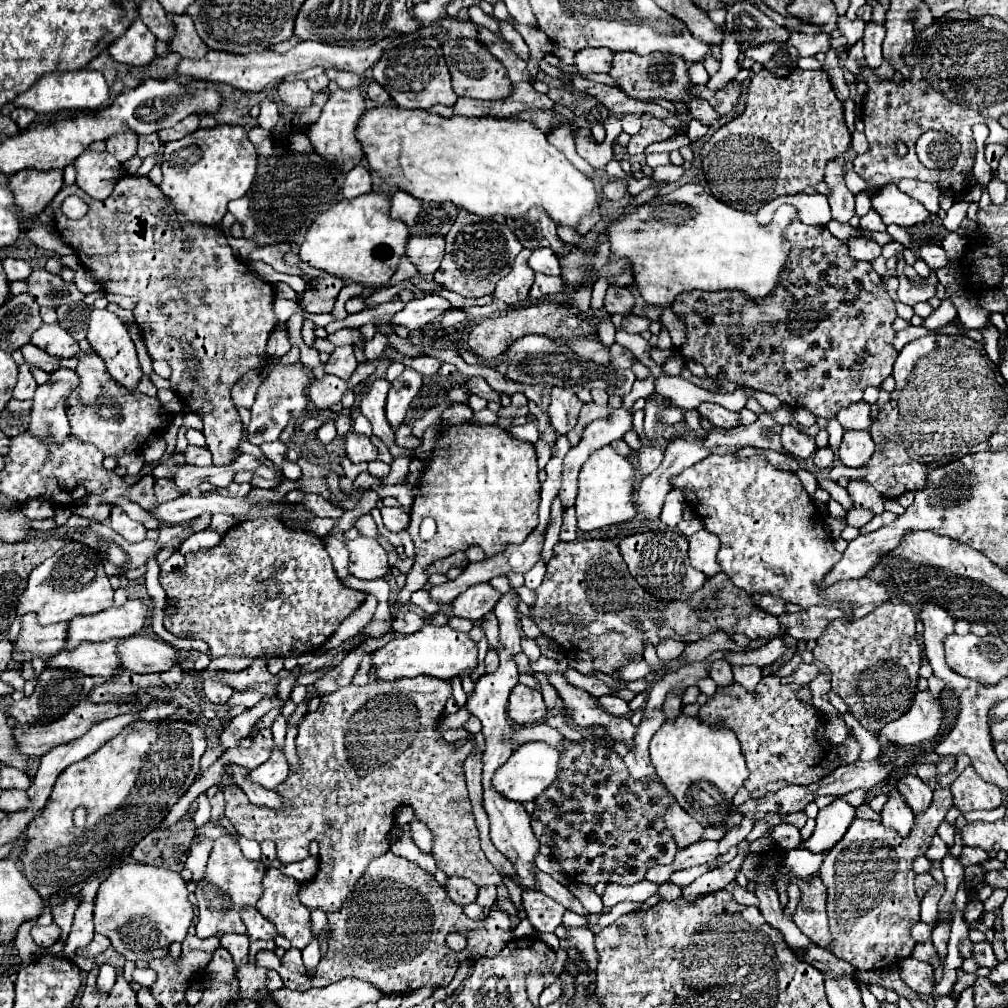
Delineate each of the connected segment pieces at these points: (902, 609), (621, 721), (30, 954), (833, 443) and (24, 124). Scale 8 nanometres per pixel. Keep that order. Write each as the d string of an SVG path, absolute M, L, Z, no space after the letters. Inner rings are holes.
M885 603L863 619L830 622L813 649L813 655L831 669L833 691L849 705L851 715L871 733L899 719L911 707L917 693L921 649L915 621L915 613L909 605Z
M611 717L609 725L605 725L605 729L607 729L607 735L613 741L623 741L629 747L633 747L633 737L637 733L637 727L631 725L629 719L625 719L625 717Z
M25 921L25 923L17 929L17 935L15 935L17 953L19 953L19 957L21 957L25 963L33 961L33 957L41 953L41 947L37 947L37 943L33 943L33 937L29 935L29 931L31 931L33 925L35 925L35 921Z
M833 417L833 419L829 419L827 431L829 431L829 447L831 447L831 449L837 449L839 443L841 443L841 437L843 437L843 433L845 433L845 429L843 429L841 423Z
M13 109L11 119L17 123L19 129L27 129L35 121L35 113L31 109Z

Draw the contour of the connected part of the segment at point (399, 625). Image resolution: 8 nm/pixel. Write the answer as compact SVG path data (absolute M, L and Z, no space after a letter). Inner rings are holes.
M403 611L403 613L397 613L397 617L393 621L393 631L407 635L407 633L419 631L423 625L425 625L425 619L419 613Z

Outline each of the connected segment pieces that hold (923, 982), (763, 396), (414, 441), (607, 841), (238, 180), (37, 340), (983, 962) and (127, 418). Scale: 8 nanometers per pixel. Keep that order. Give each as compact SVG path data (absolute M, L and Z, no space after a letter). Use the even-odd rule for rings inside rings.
M913 957L899 963L899 977L915 993L931 995L935 987L935 969L929 963L917 961Z
M745 389L745 391L749 391L761 403L761 407L765 411L773 411L773 409L779 409L783 405L775 395L769 395L769 393L763 393L763 391L755 391L755 389Z
M401 425L401 427L397 429L397 433L395 433L395 443L397 443L397 445L401 445L401 447L417 449L423 441L421 441L421 439L417 439L417 437L413 437L413 431L411 431L411 427L409 427L409 425Z
M581 741L581 743L569 743L569 747L565 747L565 751L561 753L561 771L557 771L557 783L553 783L553 787L549 787L545 793L541 793L535 801L535 811L531 815L531 827L533 827L533 833L535 837L543 843L543 845L549 845L553 849L553 859L565 869L567 877L573 881L573 883L583 883L583 885L589 885L589 887L595 887L597 883L621 883L621 885L633 885L633 883L639 883L645 879L645 871L649 871L649 867L655 867L655 865L669 865L673 863L675 859L675 853L677 853L677 843L673 839L673 835L669 835L669 829L665 827L665 821L661 819L663 815L663 809L669 807L669 799L671 793L661 787L659 783L645 783L645 779L633 779L623 763L623 759L613 751L613 747L603 747L599 743L593 743L593 741Z
M219 125L215 129L199 129L193 135L187 135L179 141L171 141L163 149L161 157L161 173L163 181L157 185L163 195L167 195L167 223L173 225L177 219L179 225L191 223L191 225L203 225L203 227L215 227L221 223L223 215L227 213L227 203L231 199L243 197L253 179L255 179L255 167L257 167L257 151L247 139L247 131L243 127L231 127L231 125Z
M41 325L35 333L33 333L33 345L37 345L39 349L43 349L45 353L53 355L53 357L75 357L79 353L79 343L67 333L63 331L59 325Z
M987 941L973 945L973 959L977 961L979 967L989 967L989 969L995 969L999 963L993 949L991 949L991 943L987 943Z
M79 353L77 373L81 377L81 385L71 391L67 403L67 417L71 423L71 435L93 443L105 455L121 457L125 453L135 453L145 445L145 441L167 427L167 415L161 409L157 397L141 395L139 391L131 393L123 385L115 383L109 375L103 359L95 353Z

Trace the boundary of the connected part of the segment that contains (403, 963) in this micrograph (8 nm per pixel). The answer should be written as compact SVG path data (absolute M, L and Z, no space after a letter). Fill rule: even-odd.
M387 851L385 855L373 859L369 867L365 869L365 875L357 881L357 887L349 893L349 899L341 905L341 911L329 911L327 913L329 925L331 925L331 939L329 939L329 949L323 955L323 959L317 965L317 975L321 977L321 987L337 983L347 977L357 977L365 979L367 983L377 985L377 989L383 995L403 995L421 987L427 987L429 983L433 987L447 987L459 967L459 963L473 953L481 953L487 957L493 957L501 953L501 949L513 939L511 933L511 921L505 911L493 909L485 921L473 921L469 919L461 907L457 907L453 901L449 901L445 889L435 881L435 877L415 863L393 855ZM381 933L387 937L387 943L379 943L381 939L369 941L369 935ZM449 933L461 933L467 937L467 949L465 951L451 951L445 945L445 937Z

